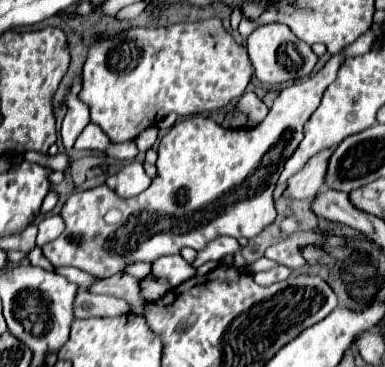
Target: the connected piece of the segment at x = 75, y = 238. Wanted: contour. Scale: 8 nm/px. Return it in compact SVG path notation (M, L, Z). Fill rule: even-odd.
M346 49L332 55L330 61L318 73L310 75L306 81L302 79L290 87L284 87L274 99L270 113L258 127L224 129L222 125L218 125L216 121L204 115L192 115L192 117L180 119L162 137L158 145L156 177L152 179L150 187L130 199L118 197L106 185L72 193L62 207L66 231L56 241L42 247L44 255L52 263L66 263L66 265L72 265L76 269L82 269L86 273L106 279L122 271L124 265L128 263L136 263L142 259L156 261L162 255L170 255L172 249L182 249L182 247L204 249L208 241L220 235L230 235L234 239L256 237L276 217L272 191L280 175L280 169L284 167L284 159L288 159L294 153L296 145L302 141L304 123L320 105L324 89L336 79L338 69L344 59L346 59ZM110 209L118 209L122 213L122 219L116 223L108 223L106 213Z

